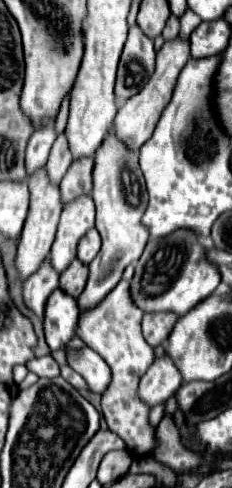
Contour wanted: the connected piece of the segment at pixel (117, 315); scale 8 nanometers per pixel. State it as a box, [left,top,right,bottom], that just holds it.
[76,279,156,457]

